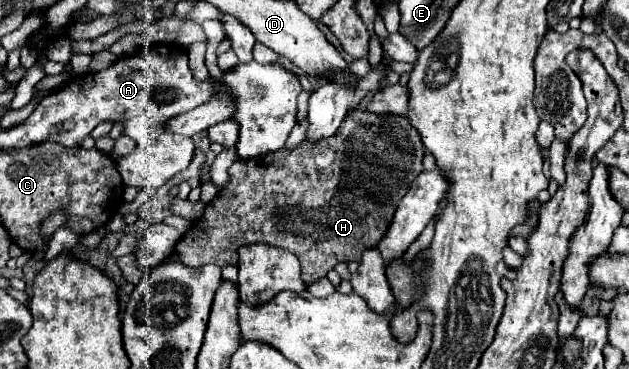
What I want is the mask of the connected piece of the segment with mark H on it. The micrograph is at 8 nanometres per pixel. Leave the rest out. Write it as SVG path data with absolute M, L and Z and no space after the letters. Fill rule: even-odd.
M356 109L332 137L320 139L318 143L300 143L300 147L290 153L280 149L266 157L254 157L250 161L238 159L230 165L230 185L204 207L202 219L194 223L194 235L182 235L166 261L178 259L194 269L210 263L218 267L238 265L238 249L242 245L270 243L294 253L302 265L302 281L312 285L326 277L338 263L360 263L362 253L386 235L400 197L406 195L410 183L422 171L422 157L424 145L420 133L406 117L376 115Z

